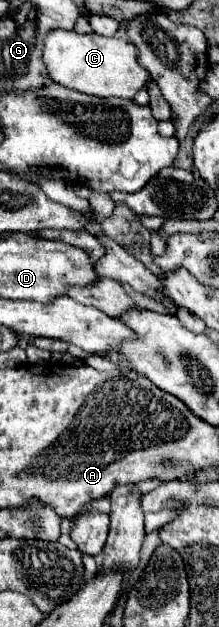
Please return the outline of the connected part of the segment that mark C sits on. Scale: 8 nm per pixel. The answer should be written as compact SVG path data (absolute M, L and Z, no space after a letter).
M52 30L46 34L42 58L54 82L98 98L116 96L132 100L150 80L150 72L138 64L138 50L126 38Z

